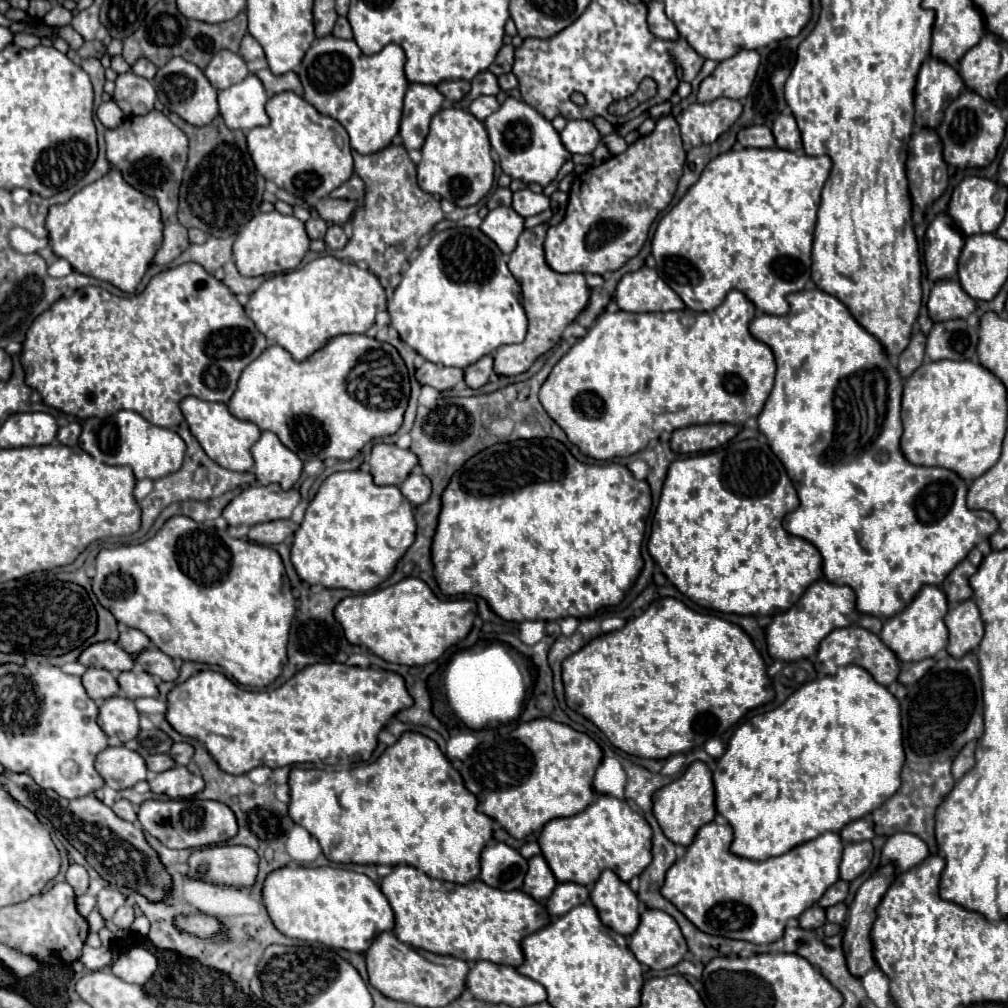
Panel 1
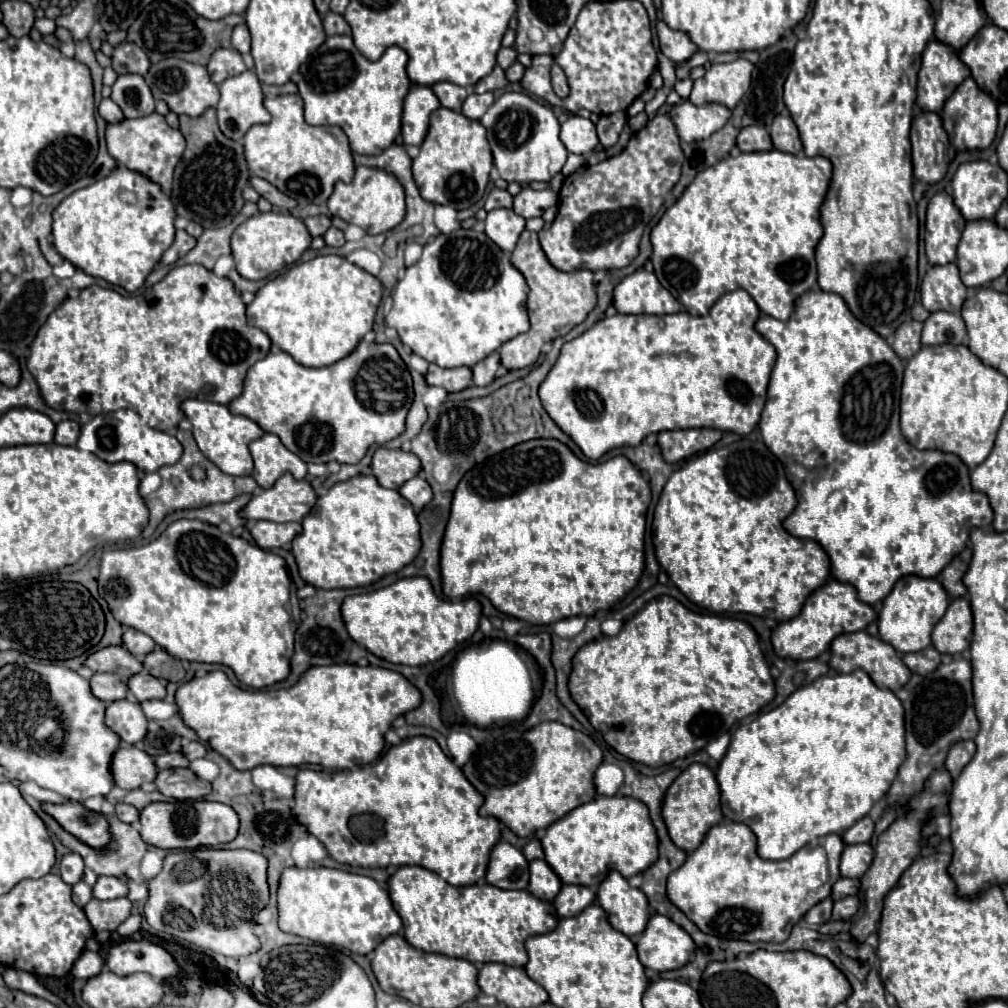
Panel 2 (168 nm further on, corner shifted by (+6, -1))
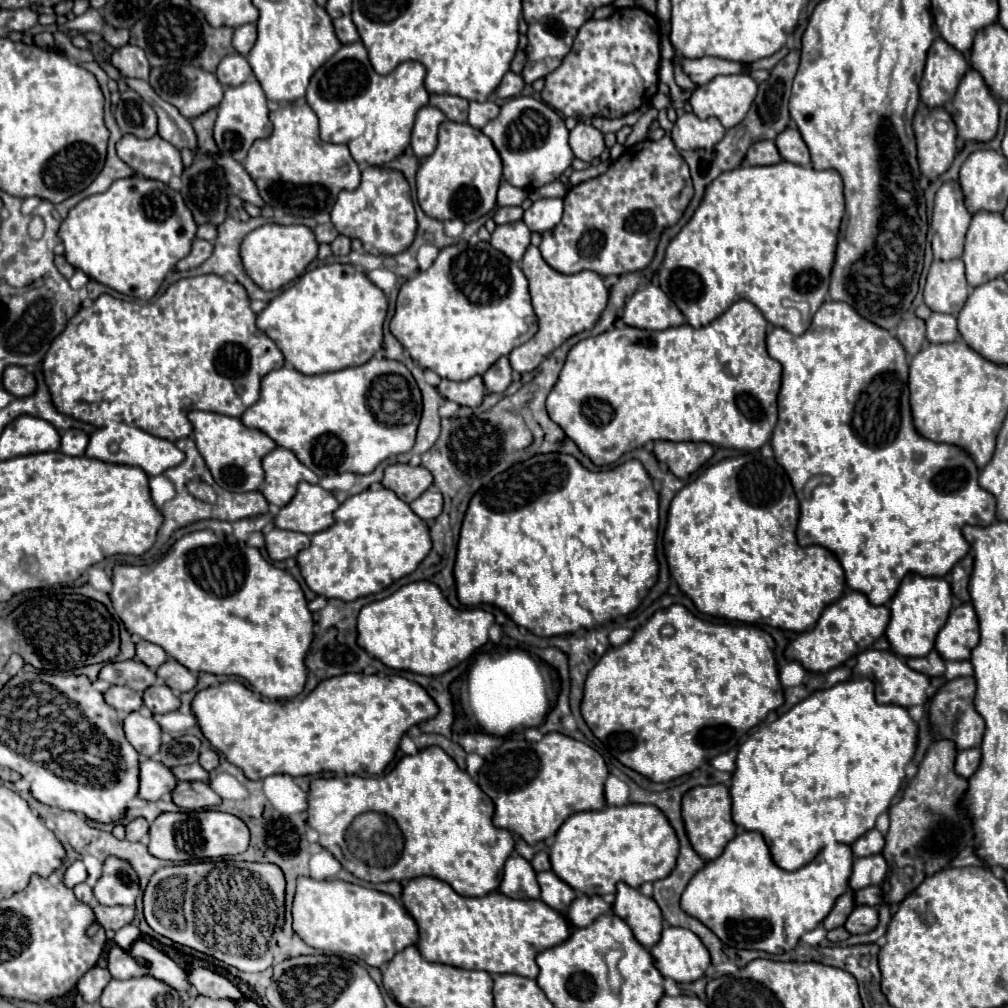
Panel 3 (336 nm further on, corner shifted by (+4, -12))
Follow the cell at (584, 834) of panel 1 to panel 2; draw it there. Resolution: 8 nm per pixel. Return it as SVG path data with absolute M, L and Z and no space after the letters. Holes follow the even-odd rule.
M600 795L594 801L576 807L546 829L542 849L546 863L558 873L562 883L586 887L596 885L608 871L618 871L622 877L630 879L632 875L646 871L658 859L658 839L646 805L624 795Z

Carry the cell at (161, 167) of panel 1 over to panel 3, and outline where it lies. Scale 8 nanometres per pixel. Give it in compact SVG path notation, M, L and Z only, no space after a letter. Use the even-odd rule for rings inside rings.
M126 134L116 144L116 150L118 156L138 174L146 178L156 178L166 184L172 176L180 176L184 170L180 152L158 134L148 140L140 140L132 134Z

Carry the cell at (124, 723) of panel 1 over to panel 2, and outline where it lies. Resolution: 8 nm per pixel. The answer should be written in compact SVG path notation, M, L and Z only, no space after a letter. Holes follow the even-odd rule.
M130 699L112 701L106 707L106 725L128 745L136 745L146 735L146 717L138 703Z

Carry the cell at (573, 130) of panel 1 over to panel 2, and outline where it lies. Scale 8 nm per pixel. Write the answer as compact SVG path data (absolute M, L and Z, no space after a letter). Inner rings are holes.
M580 115L568 117L568 121L562 125L560 139L566 145L568 153L576 153L576 155L588 155L598 145L594 123Z

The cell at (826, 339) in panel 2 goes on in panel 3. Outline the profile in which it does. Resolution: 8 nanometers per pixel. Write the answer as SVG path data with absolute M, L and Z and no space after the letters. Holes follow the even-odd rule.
M824 302L818 312L812 318L810 328L802 336L794 336L784 328L774 328L766 336L768 354L782 364L782 388L778 394L778 424L772 434L772 448L776 462L788 472L790 482L794 486L794 492L800 500L800 522L796 530L796 538L800 546L826 546L830 552L834 552L846 572L846 582L850 588L862 592L868 596L868 600L876 606L886 604L898 590L898 582L908 572L918 572L922 576L946 576L952 566L962 560L970 548L970 544L962 538L962 526L964 524L978 524L988 526L992 518L996 518L996 498L980 488L978 484L978 466L970 458L968 452L964 452L960 446L954 444L942 444L932 442L918 434L912 422L910 402L908 402L908 360L902 344L884 328L872 324L870 320L864 320L850 304L846 302Z

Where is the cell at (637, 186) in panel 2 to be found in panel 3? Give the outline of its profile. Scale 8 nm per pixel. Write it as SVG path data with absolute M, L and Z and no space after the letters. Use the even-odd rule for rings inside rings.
M670 136L634 144L608 172L568 190L562 222L542 234L542 258L562 274L594 270L610 276L642 270L654 258L660 234L680 220L692 196L688 164Z

